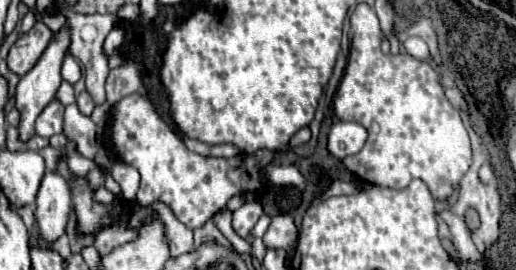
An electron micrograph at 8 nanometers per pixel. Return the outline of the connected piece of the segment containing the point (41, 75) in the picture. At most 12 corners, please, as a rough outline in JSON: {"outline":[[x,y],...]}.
{"outline":[[68,29],[52,39],[16,87],[20,141],[54,99],[68,51]]}

